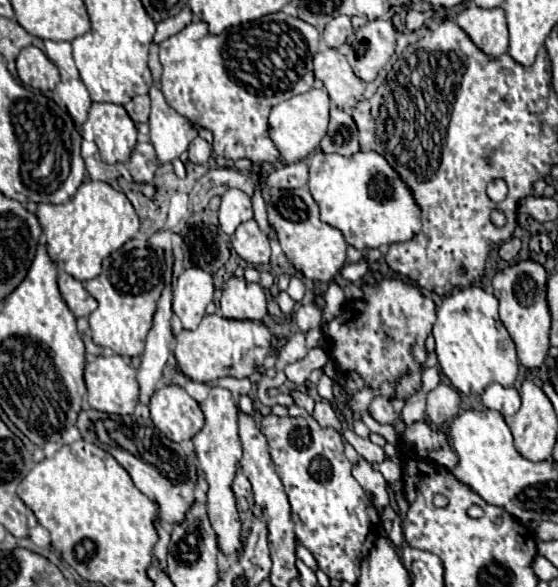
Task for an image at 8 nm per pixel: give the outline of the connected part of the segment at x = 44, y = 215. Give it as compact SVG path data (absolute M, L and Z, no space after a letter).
M83 181L69 203L39 203L37 217L45 231L51 259L77 281L97 277L101 273L101 261L139 231L139 219L131 201L125 193L103 181Z

